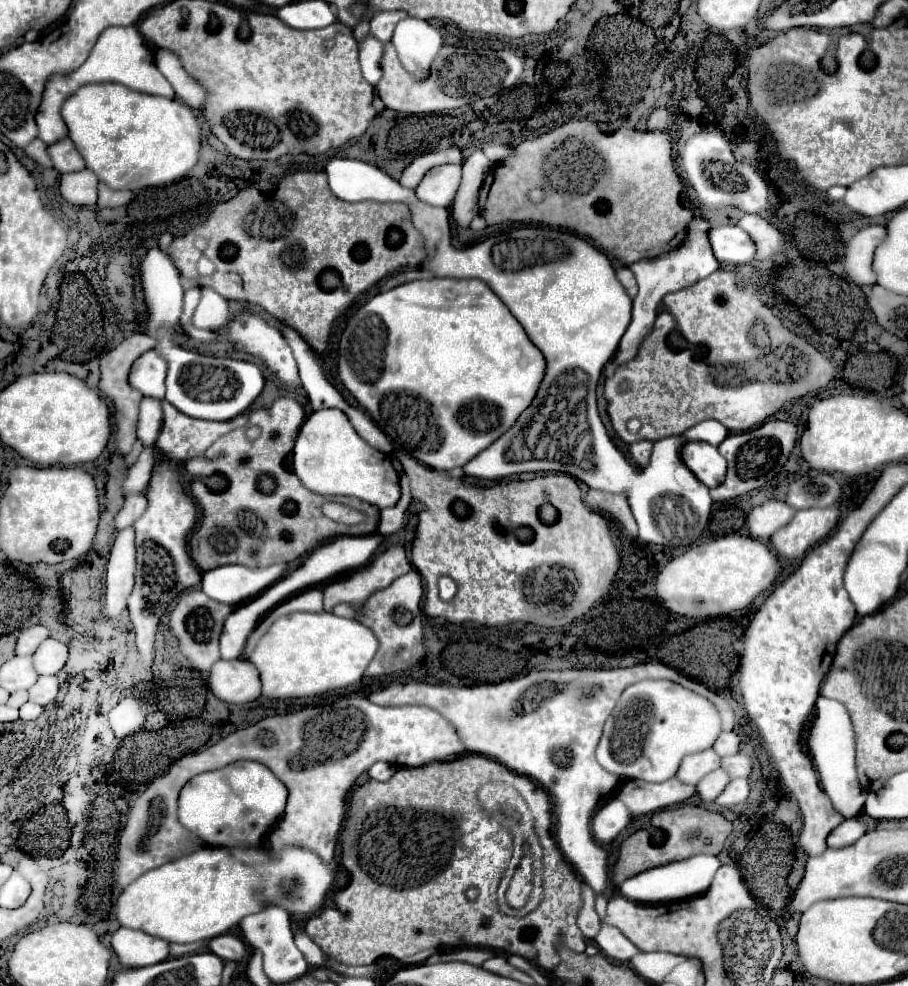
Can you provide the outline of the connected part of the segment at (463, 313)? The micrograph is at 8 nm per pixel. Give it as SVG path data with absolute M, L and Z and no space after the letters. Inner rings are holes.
M474 278L414 280L376 294L348 318L338 342L338 378L344 388L368 410L396 450L402 448L436 470L464 466L498 440L530 406L542 374L540 350L486 282Z

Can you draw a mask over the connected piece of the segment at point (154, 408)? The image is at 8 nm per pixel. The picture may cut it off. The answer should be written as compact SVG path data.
M144 398L142 404L140 404L136 438L144 446L154 446L160 428L162 428L162 406L160 406L160 400L154 402L154 398Z

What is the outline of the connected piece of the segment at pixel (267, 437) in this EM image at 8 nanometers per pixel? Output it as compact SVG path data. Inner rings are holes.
M278 398L268 410L264 408L254 410L250 414L246 428L232 430L230 434L218 438L204 452L204 456L196 456L186 462L186 470L192 476L190 494L202 508L202 522L198 530L194 530L194 534L190 536L190 558L202 572L226 564L262 568L276 562L294 562L322 544L322 530L326 530L326 516L322 514L322 504L330 500L318 494L310 494L302 486L302 482L298 482L296 474L288 472L286 468L266 468L284 466L284 460L292 452L294 440L302 424L304 424L302 406L292 398ZM250 426L260 428L260 436L254 442L248 440L246 436L246 430Z

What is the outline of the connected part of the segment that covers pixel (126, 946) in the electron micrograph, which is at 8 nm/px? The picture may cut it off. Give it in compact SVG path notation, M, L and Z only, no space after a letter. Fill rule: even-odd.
M118 928L112 934L110 944L124 968L152 966L168 958L168 942L140 930Z

